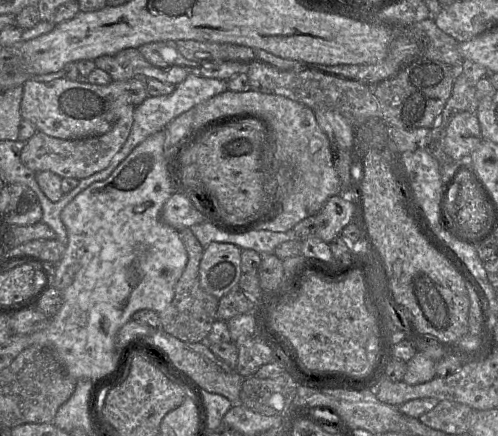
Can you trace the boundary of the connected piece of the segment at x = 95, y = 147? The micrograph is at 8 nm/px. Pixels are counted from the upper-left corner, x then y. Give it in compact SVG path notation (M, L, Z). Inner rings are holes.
M126 105L118 121L105 134L83 139L65 140L38 131L25 142L20 159L34 172L51 171L61 178L83 179L105 169L126 142L133 126L133 113L136 106Z

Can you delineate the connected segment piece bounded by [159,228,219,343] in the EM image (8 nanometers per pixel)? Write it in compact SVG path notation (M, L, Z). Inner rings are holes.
M189 228L179 231L180 238L188 254L188 262L175 286L175 295L170 305L159 313L160 326L168 334L185 342L206 341L213 323L219 299L205 292L199 284L199 265L204 248Z

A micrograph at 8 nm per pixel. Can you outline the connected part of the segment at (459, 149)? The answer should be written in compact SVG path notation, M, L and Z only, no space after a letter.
M459 112L449 122L444 137L444 151L454 161L466 160L482 141L476 113Z

